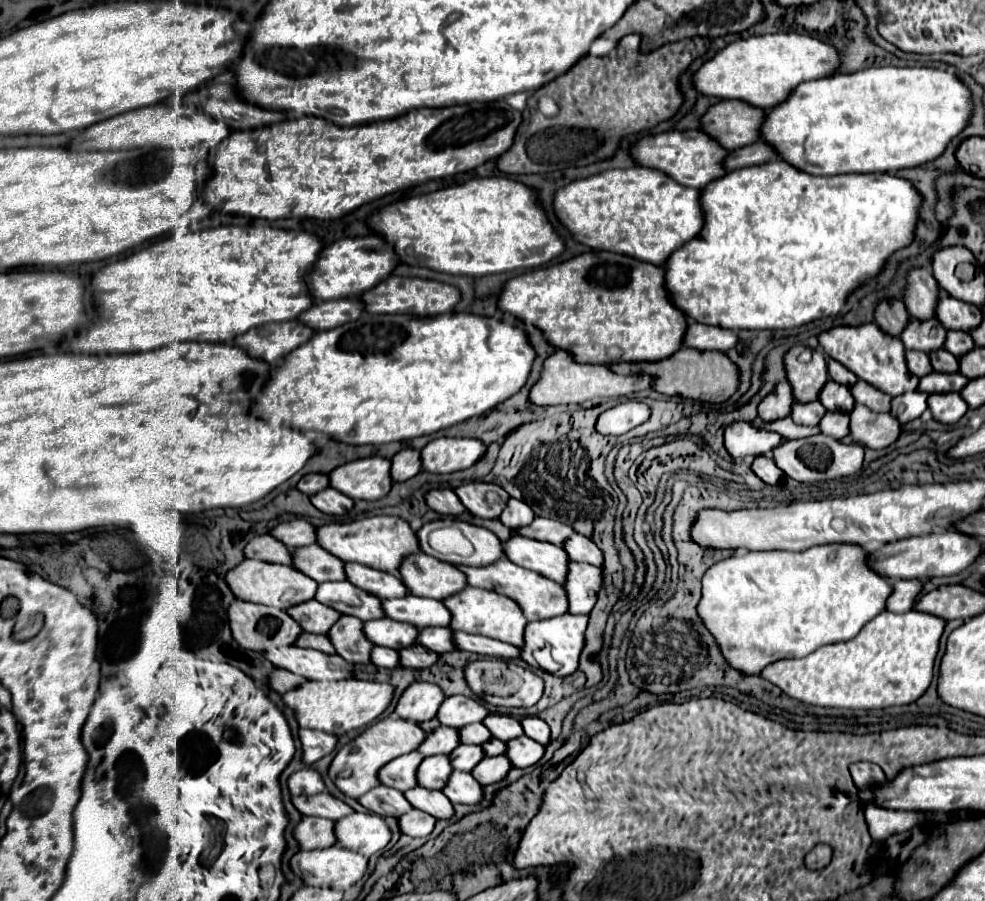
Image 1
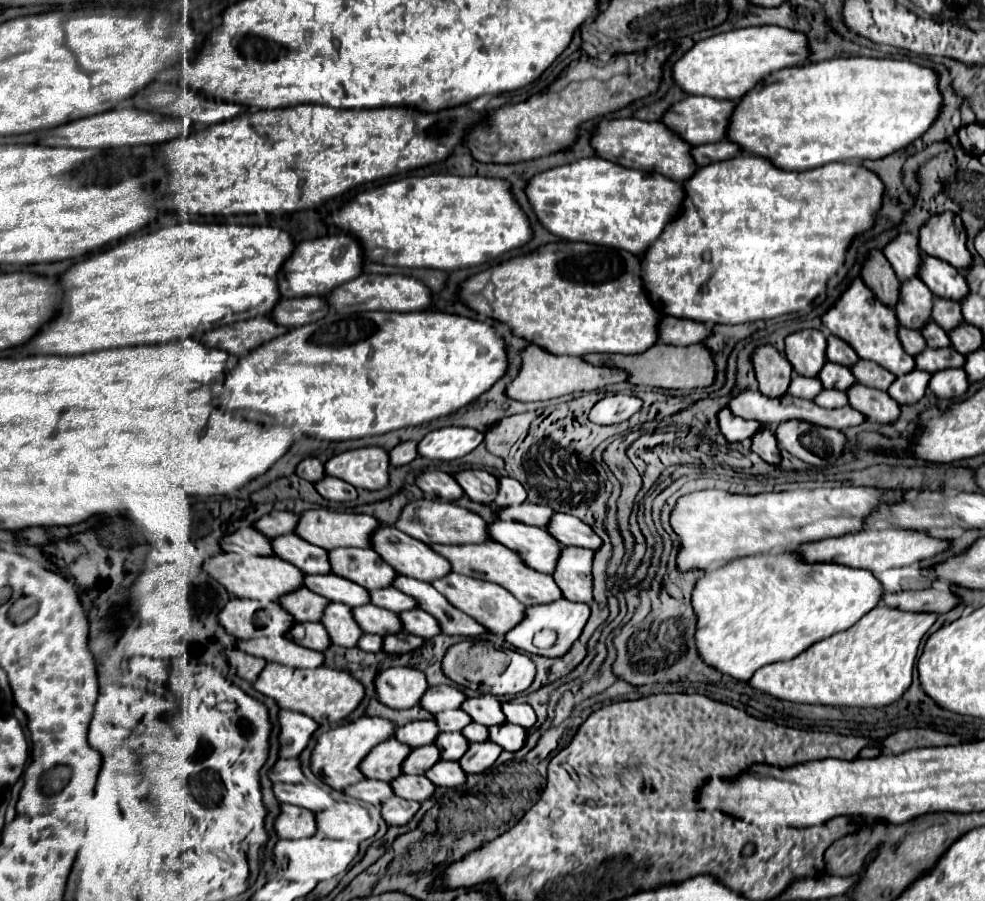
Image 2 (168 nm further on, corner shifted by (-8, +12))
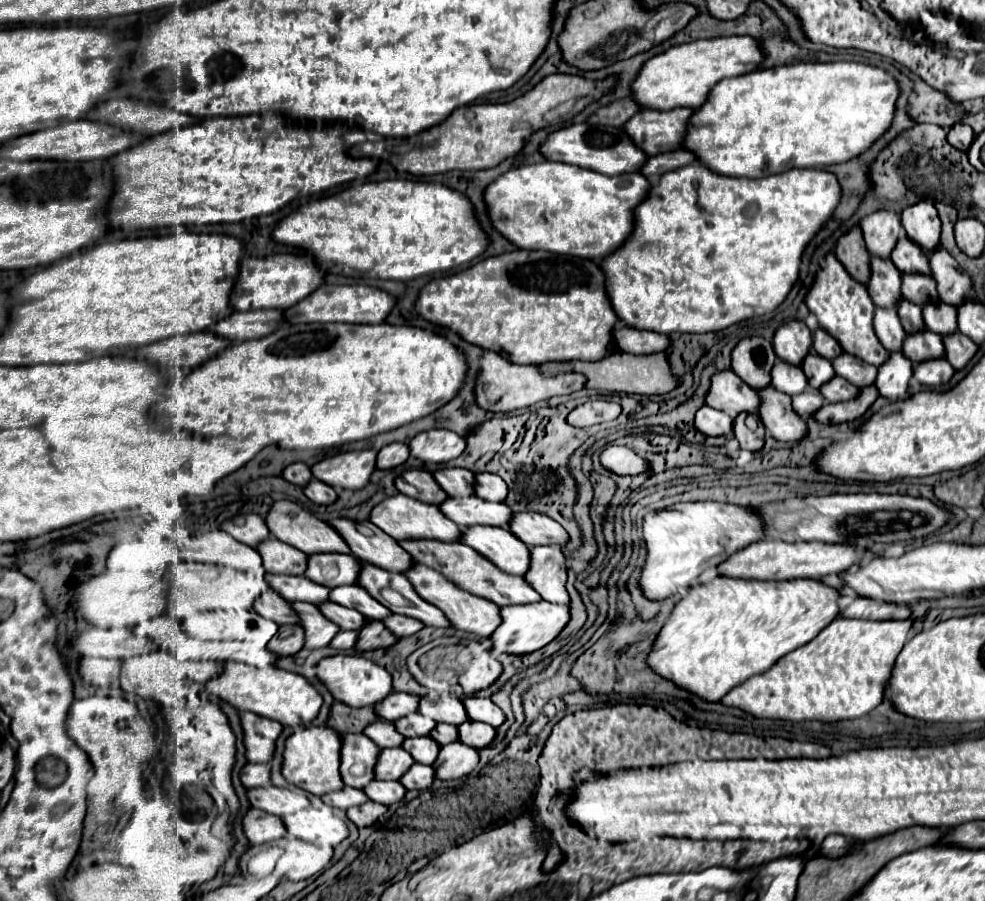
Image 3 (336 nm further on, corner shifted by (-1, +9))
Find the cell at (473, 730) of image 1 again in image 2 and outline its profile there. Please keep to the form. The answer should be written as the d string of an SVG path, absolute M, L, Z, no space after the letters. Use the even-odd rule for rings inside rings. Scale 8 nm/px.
M462 709L444 711L444 713L438 713L434 717L436 717L436 723L438 723L440 731L462 731L466 725L472 723L470 715L464 715Z

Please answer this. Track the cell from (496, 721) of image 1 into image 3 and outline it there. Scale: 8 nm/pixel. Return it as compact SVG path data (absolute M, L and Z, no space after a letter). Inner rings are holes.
M441 694L435 700L435 704L429 704L427 698L421 698L419 700L419 714L429 716L435 722L447 722L447 724L453 724L453 726L459 726L465 720L469 720L461 700L457 700L453 696L447 696L447 694Z

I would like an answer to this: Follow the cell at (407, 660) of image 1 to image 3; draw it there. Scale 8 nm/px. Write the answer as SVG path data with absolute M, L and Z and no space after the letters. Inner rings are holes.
M367 620L367 626L359 630L359 638L355 642L357 652L365 650L377 650L377 648L389 648L397 642L397 638L383 626L379 620Z

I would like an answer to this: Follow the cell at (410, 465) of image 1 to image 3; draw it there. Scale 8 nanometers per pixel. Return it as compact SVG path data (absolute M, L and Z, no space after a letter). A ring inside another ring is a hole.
M403 442L387 444L377 454L377 468L395 468L409 458L409 446Z

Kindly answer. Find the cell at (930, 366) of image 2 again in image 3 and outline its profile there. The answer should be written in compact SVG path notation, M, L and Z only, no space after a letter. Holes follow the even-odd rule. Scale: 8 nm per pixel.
M925 328L919 334L907 334L907 342L903 342L903 354L911 362L941 358L943 356L943 342L941 342L939 334Z

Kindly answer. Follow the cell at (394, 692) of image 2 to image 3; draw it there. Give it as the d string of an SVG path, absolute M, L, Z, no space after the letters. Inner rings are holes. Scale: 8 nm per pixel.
M329 656L319 660L315 666L315 676L321 680L321 684L333 694L335 700L347 704L347 706L373 706L375 702L383 700L393 688L391 688L391 676L387 670L377 666L375 662L363 658L363 656Z

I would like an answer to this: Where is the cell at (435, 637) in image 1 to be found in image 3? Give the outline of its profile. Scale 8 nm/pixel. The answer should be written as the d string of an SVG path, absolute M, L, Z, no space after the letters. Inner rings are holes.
M389 614L383 624L397 636L397 638L403 638L403 636L411 636L415 632L419 632L423 628L423 622L415 620L415 618L407 618L407 616L397 616L397 614Z

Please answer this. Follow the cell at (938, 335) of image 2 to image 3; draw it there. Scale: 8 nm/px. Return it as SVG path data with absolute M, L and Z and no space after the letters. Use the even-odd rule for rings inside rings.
M903 298L903 302L899 302L899 306L897 306L897 314L899 314L899 320L901 320L905 332L917 332L917 330L925 328L923 318L921 318L921 306L915 306L913 302L907 302Z

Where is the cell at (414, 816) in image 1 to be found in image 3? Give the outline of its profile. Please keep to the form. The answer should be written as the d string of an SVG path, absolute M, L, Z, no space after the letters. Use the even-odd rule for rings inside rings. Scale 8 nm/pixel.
M367 802L363 806L353 806L351 810L347 810L347 818L357 826L357 828L365 828L371 826L379 820L379 816L385 814L385 806L377 804L377 802Z

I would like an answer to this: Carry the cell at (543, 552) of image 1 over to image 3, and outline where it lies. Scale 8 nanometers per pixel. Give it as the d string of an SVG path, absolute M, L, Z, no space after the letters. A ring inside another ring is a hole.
M471 526L463 530L459 542L473 546L473 550L507 574L523 576L529 568L529 548L505 528Z

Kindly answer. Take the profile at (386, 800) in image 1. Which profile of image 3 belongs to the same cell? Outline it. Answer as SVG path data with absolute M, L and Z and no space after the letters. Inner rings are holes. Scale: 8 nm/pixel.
M343 788L339 792L329 792L329 794L323 794L321 800L329 806L335 806L335 808L341 808L341 810L347 810L351 806L361 806L365 804L369 798L365 796L363 790L357 790L357 788Z

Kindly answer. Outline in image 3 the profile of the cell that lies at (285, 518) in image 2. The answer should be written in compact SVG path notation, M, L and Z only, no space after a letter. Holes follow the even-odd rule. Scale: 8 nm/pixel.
M241 514L225 520L218 528L227 532L229 536L233 536L237 542L247 544L251 548L255 548L257 544L261 544L263 540L267 540L271 534L265 526L265 520L257 514Z

